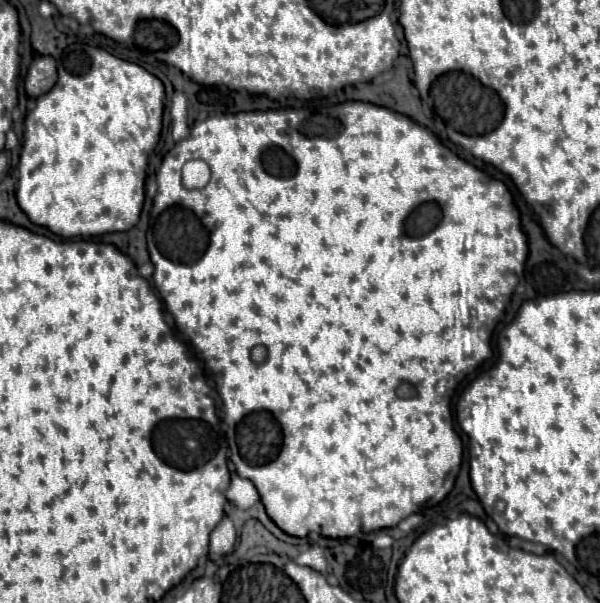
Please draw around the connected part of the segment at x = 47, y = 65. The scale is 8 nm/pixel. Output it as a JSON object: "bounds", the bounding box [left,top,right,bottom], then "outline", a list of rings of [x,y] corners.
{"bounds":[24,55,56,99],"outline":[[[48,55],[36,57],[26,73],[24,79],[24,89],[28,93],[28,97],[38,99],[40,95],[48,93],[56,83],[56,65],[54,59]]]}

